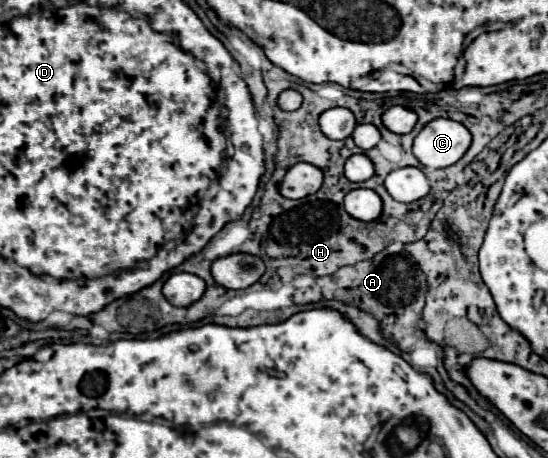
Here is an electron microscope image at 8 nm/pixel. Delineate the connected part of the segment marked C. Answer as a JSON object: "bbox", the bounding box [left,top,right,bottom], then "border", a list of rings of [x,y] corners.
{"bbox":[414,118,472,168],"border":[[[436,118],[414,138],[414,156],[426,168],[448,168],[470,148],[472,134],[454,120]]]}

